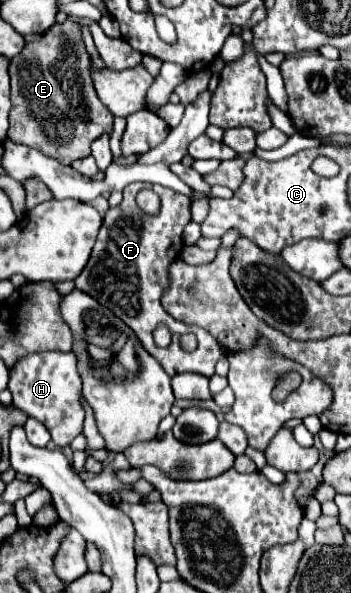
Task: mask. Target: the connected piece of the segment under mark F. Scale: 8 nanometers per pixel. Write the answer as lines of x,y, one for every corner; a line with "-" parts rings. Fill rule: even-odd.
133,182
129,186
125,186
123,190
123,202
119,204
119,208
111,208
107,210
105,218
103,218
103,226
99,230
95,248
91,252
91,258
87,262
87,266
83,268
83,272
75,278
75,286
83,292
87,292
89,296
97,298
105,308
109,308
117,318
121,318
141,340
143,348
163,366
163,370
169,376
181,374
181,372
195,372
195,374
203,374
203,376
213,376
215,374
215,364
219,358
223,358
223,350
221,346
217,346
217,342
213,340
213,336
199,328
199,326
189,326
183,324
175,318
171,318
159,298
167,286
167,266
169,262
173,262
181,248
183,248
183,228
185,224
191,220
191,202
185,194
173,192
165,186
151,186
159,198
161,198
161,212
153,218
147,218
139,212
139,208
135,206
135,194
139,192
139,188
145,188
149,184
143,182
-
165,324
169,328
171,336
171,344
167,348
159,348
153,340
153,330
-
193,332
197,336
197,350
195,352
185,352
181,348
181,336

